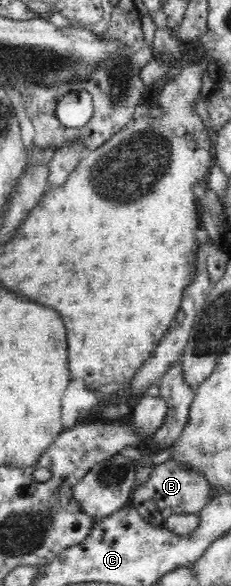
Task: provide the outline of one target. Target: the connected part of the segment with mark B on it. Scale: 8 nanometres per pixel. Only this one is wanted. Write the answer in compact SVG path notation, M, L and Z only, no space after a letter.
M169 458L163 463L154 464L145 483L136 484L131 505L149 522L161 525L173 512L198 513L212 496L211 482L207 480L205 472L191 466L185 467L185 463L177 458Z

